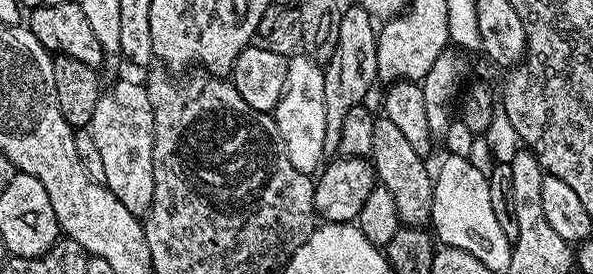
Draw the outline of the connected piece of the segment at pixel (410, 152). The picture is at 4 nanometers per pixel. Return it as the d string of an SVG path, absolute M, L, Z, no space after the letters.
M383 115L377 117L371 164L376 180L385 185L391 195L395 195L395 207L399 207L399 219L405 227L425 227L430 224L434 174L431 169L429 173L425 160L426 158L417 153L415 147L411 147L411 142L399 132L399 127L391 123L391 119Z

